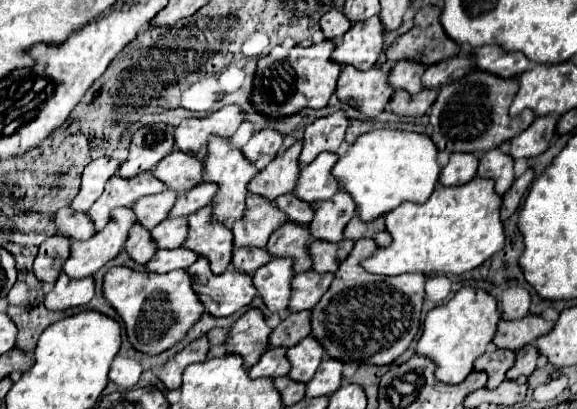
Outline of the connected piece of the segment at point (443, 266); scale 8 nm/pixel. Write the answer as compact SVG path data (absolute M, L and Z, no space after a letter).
M476 176L474 180L462 186L438 184L434 194L424 204L404 202L386 214L386 228L392 234L394 242L388 248L380 248L376 254L372 254L372 258L366 258L362 266L368 272L384 274L384 276L396 276L404 272L422 272L428 276L468 272L504 248L506 236L504 236L504 226L500 220L500 206L502 206L502 196L494 190L494 180L490 178Z

